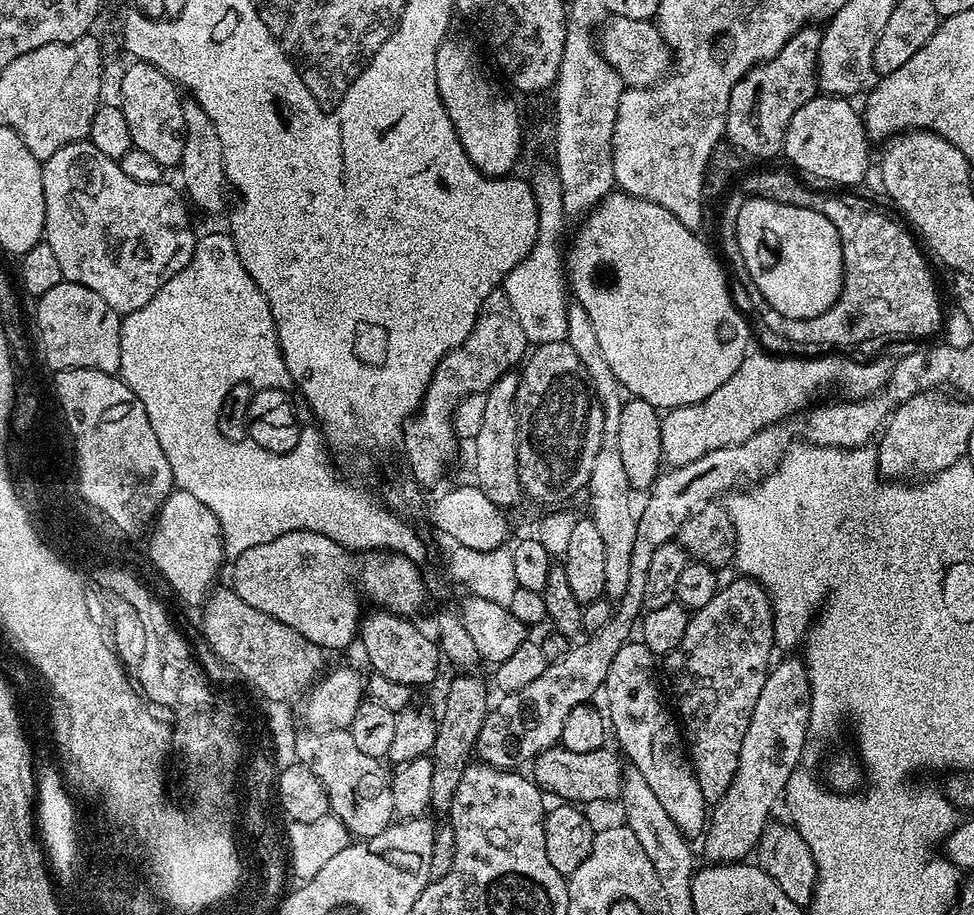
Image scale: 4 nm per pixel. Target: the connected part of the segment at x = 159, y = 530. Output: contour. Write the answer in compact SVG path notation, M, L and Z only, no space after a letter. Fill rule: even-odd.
M174 490L160 507L151 532L147 555L156 571L173 587L175 595L188 604L207 601L214 588L212 583L220 572L220 563L226 560L218 518L214 518L194 494Z

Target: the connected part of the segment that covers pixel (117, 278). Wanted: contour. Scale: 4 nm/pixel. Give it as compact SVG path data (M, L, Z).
M87 139L73 140L72 143L54 150L54 154L50 154L50 158L43 161L42 186L44 187L44 201L46 202L43 239L54 249L64 280L70 284L86 286L86 290L94 290L94 294L98 294L98 298L102 298L102 302L106 302L106 306L110 306L118 313L127 314L134 310L142 310L142 306L146 306L146 302L150 302L150 298L154 298L158 294L160 287L174 274L178 274L184 269L196 255L198 236L197 233L192 233L192 224L188 221L189 205L186 203L185 197L179 191L176 193L168 185L168 182L158 184L134 182L134 178L129 178L124 173L120 163L106 158L106 154L102 154L102 150L98 150L98 146L94 146Z

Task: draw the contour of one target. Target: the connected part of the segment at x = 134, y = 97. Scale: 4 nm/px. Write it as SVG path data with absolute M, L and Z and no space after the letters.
M132 62L129 65L120 80L118 103L122 114L126 114L126 126L130 126L132 146L150 154L165 170L175 169L182 158L184 136L181 89L153 64Z

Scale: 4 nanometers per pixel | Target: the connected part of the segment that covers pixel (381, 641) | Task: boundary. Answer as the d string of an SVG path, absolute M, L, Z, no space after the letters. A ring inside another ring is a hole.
M372 610L368 616L365 615L359 623L358 640L364 643L364 652L368 655L368 660L372 663L370 666L372 672L380 672L390 682L402 682L419 686L419 684L428 684L440 672L440 662L442 664L442 655L437 641L427 636L416 624L411 624L412 620L407 615L396 615L393 612L385 610Z

